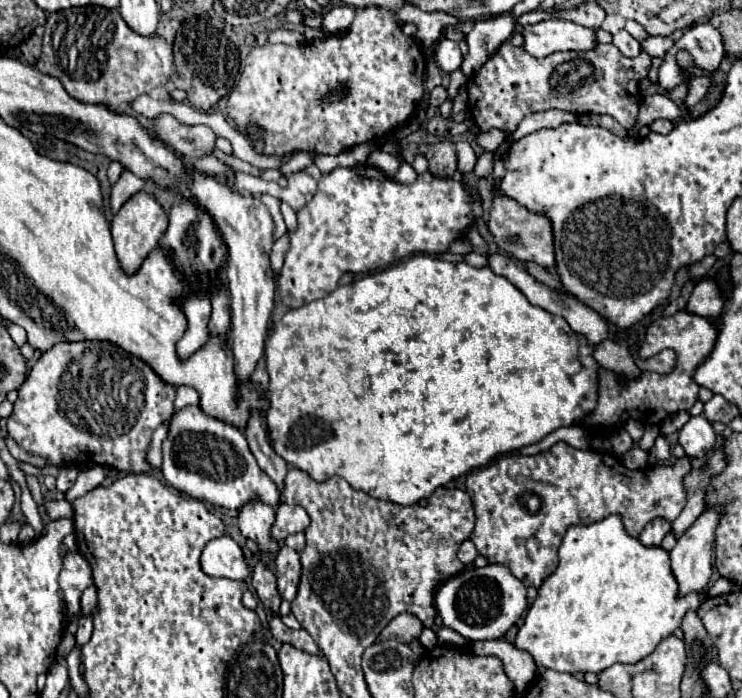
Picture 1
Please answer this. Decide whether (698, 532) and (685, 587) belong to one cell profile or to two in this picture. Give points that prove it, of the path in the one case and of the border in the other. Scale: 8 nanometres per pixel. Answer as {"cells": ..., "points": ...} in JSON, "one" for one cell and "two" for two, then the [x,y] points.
{"cells":"one","points":[[691,552],[687,574]]}

